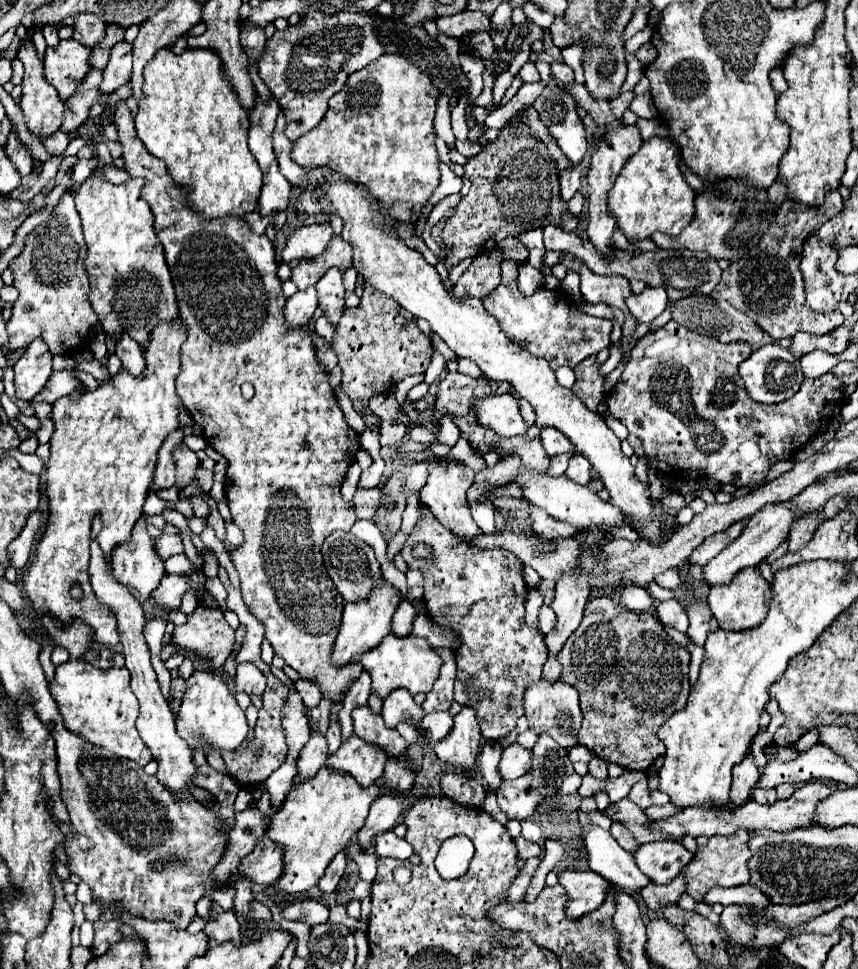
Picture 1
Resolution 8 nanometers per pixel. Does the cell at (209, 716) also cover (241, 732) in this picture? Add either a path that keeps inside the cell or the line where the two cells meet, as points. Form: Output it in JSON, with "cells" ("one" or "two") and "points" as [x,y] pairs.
{"cells":"one","points":[[225,730]]}

